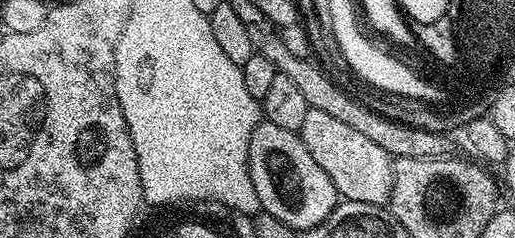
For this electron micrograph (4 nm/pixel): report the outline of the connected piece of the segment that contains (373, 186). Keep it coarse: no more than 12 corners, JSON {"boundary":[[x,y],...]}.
{"boundary":[[309,109],[300,131],[347,202],[386,206],[394,158]]}

